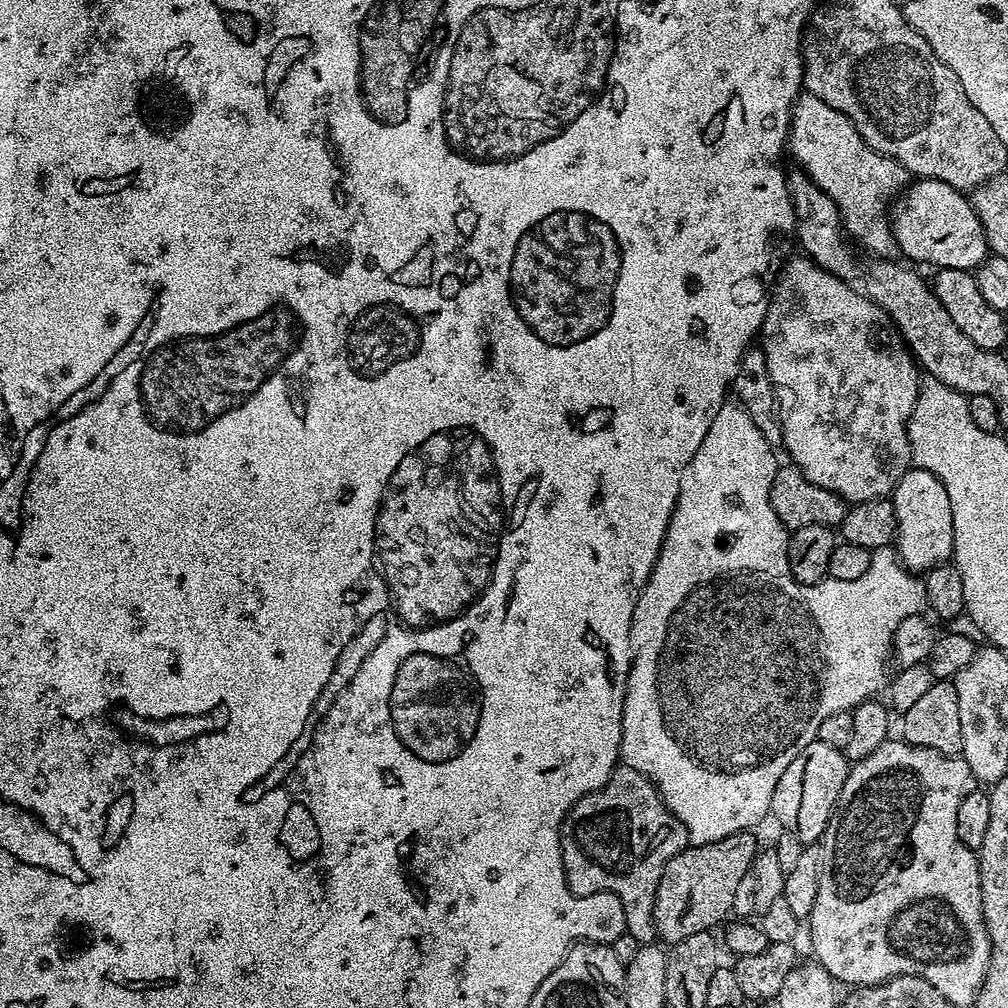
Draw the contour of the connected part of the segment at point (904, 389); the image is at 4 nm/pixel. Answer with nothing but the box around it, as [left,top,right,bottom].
[758,258,922,505]

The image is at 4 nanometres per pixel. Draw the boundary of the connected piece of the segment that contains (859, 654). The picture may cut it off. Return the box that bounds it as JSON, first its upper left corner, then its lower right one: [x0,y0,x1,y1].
[620,402,928,845]

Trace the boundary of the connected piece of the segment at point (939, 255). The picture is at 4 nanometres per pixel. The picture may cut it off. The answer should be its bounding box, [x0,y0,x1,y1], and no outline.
[890,178,990,270]

